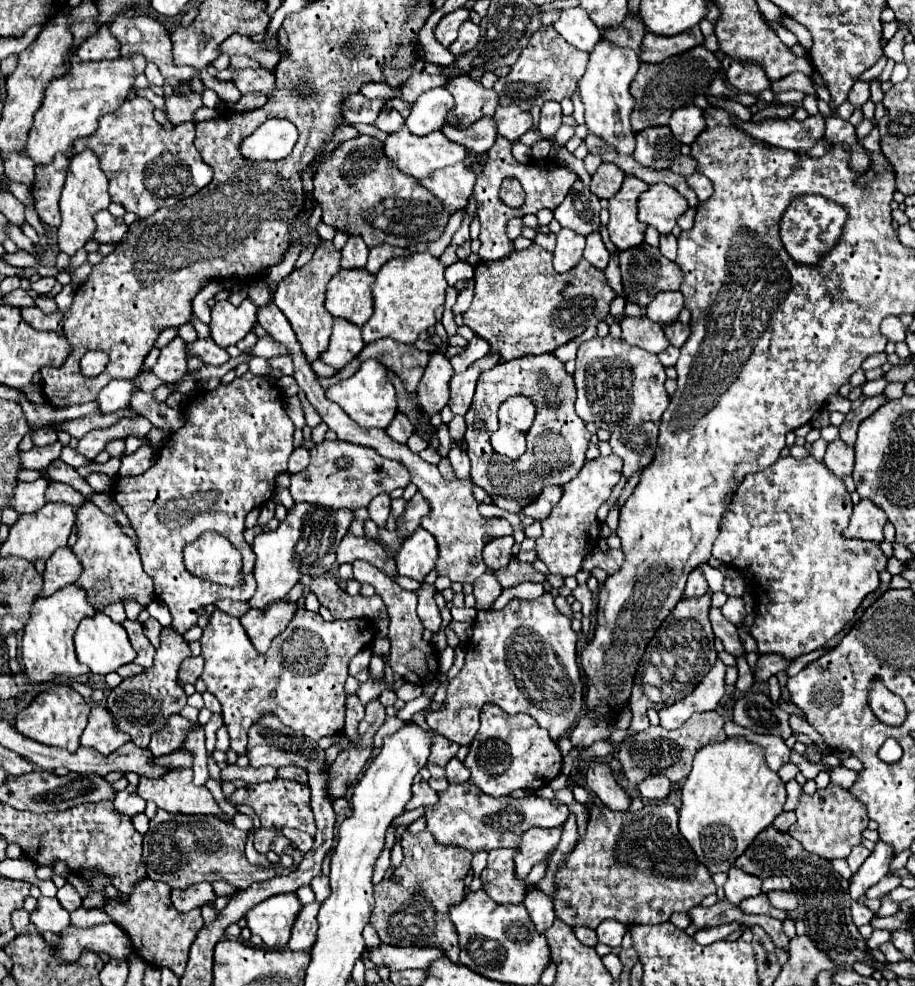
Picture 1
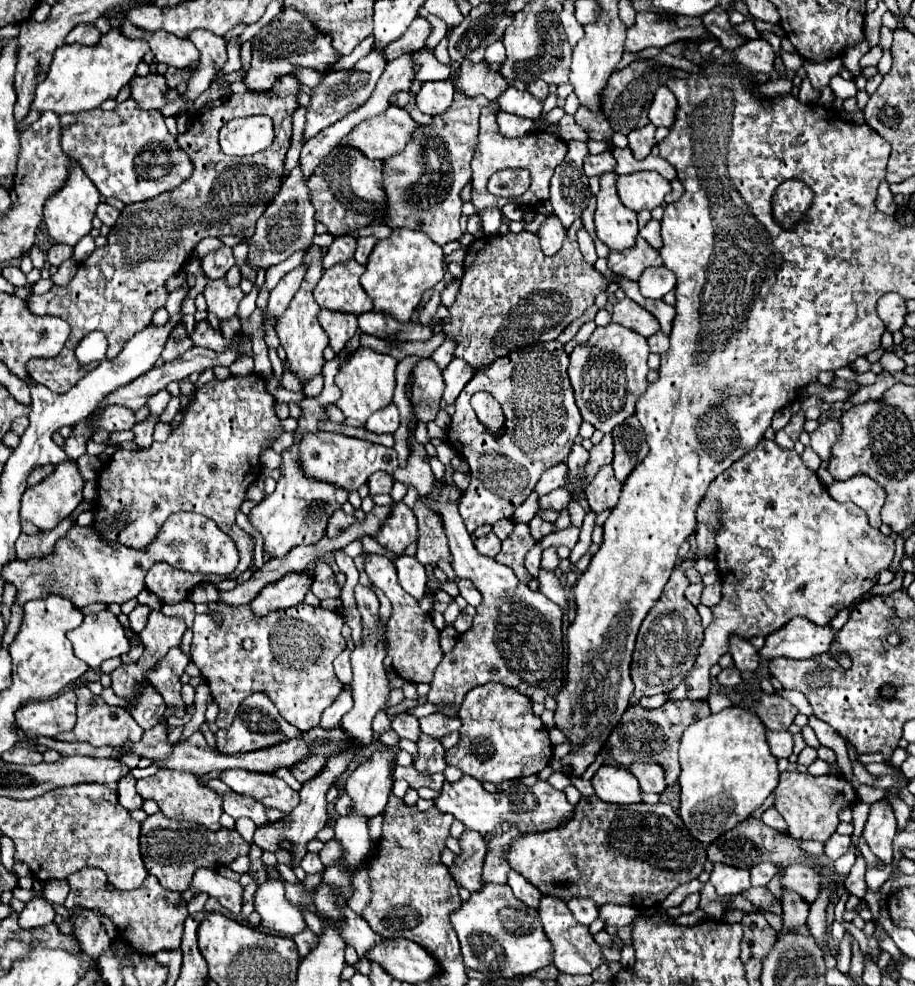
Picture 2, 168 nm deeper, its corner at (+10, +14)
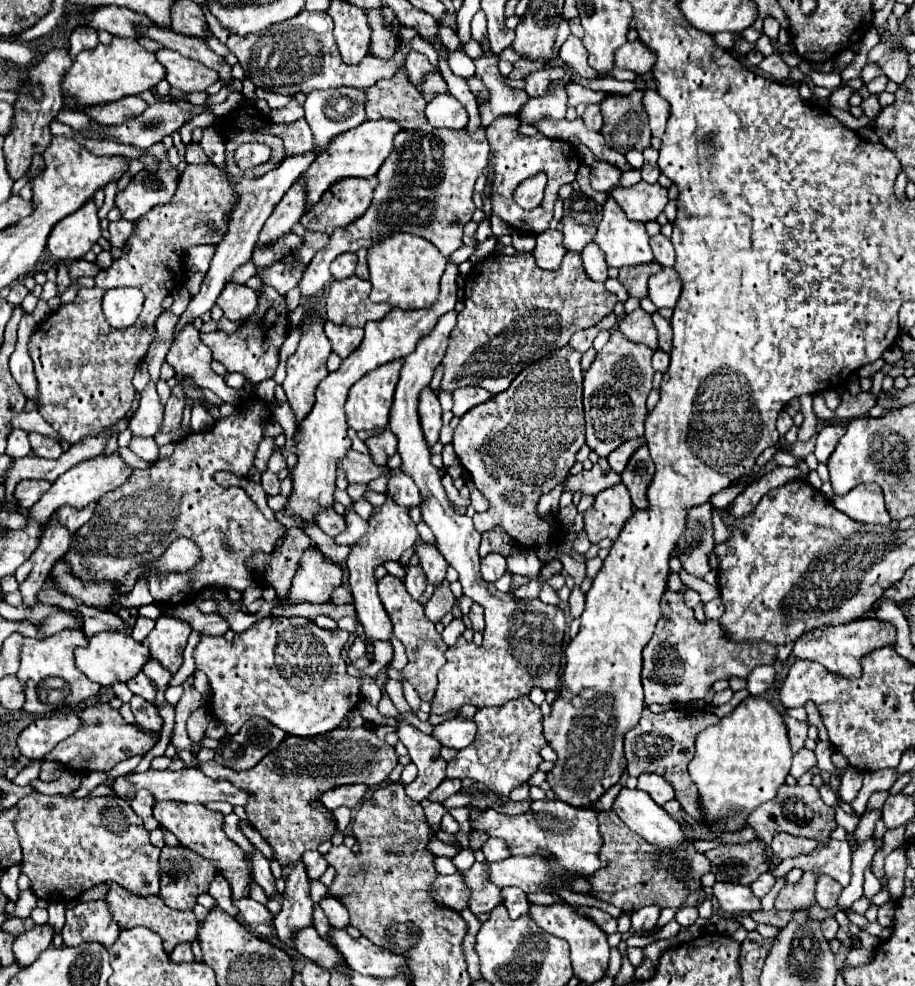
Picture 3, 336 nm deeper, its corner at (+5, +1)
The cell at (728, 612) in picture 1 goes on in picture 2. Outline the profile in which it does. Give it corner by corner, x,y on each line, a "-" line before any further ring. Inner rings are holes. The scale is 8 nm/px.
717,579
713,585
707,585
703,595
701,595
701,603
707,607
713,607
721,601
721,579

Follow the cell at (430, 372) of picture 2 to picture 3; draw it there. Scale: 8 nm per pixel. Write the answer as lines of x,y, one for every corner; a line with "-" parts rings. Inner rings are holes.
424,388
418,398
418,414
422,422
422,432
428,442
428,448
432,448
438,438
440,438
440,428
442,428
442,408
436,398
436,392
432,388

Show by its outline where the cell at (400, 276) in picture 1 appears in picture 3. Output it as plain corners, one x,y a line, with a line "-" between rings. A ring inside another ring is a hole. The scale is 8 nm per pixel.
408,232
392,234
390,238
384,238
384,242
378,242
378,246
368,248
370,282
374,286
370,292
370,300
388,302
390,306
404,310
426,308
438,298
444,266
446,258
432,242
426,242
424,238

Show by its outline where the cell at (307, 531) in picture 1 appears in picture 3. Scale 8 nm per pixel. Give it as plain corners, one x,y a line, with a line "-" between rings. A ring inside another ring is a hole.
448,260
444,276
440,280
440,296
436,298
436,302
428,308
422,310
398,310
392,308
382,320
376,322
368,322
366,324
366,336
362,340
362,344
358,346
358,350
354,350
344,362
342,366
328,374
326,380
320,382
318,390
316,390
316,404
312,408
312,412
304,418
304,422
300,424
300,432
294,436
296,448
298,448
298,466
296,470
292,470
292,478
294,478
294,490
290,496
288,506
284,508
288,514
296,514
302,516
304,520
314,520
314,514
320,508
328,508
334,502
334,490
336,490
336,462
338,458
342,458
342,454
348,454
350,450
350,438
348,438
348,422
346,422
346,396
348,390
352,388
352,384
356,380
360,380
366,372
396,360
396,358
404,358
408,354
414,352
416,344
420,338
424,338
434,324
438,322
438,318
442,314
446,314
448,310
454,310
456,306
456,278
458,278
458,266
454,262

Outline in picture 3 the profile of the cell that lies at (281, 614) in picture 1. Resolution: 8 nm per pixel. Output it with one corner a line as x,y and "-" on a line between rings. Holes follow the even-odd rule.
310,546
300,560
300,568
294,576
286,600
292,604
302,604
302,602
324,604
330,600
332,592
342,584
342,576
344,576
342,566
326,560
322,552

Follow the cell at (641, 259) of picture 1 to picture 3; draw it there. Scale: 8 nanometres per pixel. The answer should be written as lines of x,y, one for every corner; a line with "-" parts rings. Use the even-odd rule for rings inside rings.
656,262
642,264
642,266
630,266
630,268
620,268
620,284
628,290
630,296
634,298
646,298
648,296
648,278
656,272
660,272
662,266

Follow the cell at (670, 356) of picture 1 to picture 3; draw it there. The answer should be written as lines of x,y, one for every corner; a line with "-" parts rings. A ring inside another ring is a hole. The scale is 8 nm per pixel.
656,350
654,352
654,360
652,360
654,370
658,370
658,372
664,374
668,370
668,362
670,362
670,356
666,352
662,352
662,350

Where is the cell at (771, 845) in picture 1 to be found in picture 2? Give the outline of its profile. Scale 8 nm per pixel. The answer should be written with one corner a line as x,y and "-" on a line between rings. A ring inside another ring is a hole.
749,817
747,821
739,823
735,829
731,829
729,833
725,833
723,837
719,837
715,843
707,847
707,857
713,863
725,863
725,865
739,867
739,869
751,869
753,865
763,863
763,861
771,861
775,865
787,865
791,861
797,861
803,855
805,851
799,847
797,839
793,839
785,831
767,827
761,819
755,819
755,817

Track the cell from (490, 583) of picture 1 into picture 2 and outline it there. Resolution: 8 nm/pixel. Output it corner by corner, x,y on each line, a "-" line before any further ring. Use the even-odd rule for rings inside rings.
461,579
457,585
459,585
459,593
461,593
461,597
463,597
469,605
477,607
477,605
481,603
481,593
477,593
477,587
475,587
469,579

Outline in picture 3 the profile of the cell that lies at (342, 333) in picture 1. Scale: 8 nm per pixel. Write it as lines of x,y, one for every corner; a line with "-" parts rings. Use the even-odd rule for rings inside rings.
330,320
324,324
324,332
332,344
332,350
340,358
348,358
362,342
364,330
362,328
352,328
352,326
336,326

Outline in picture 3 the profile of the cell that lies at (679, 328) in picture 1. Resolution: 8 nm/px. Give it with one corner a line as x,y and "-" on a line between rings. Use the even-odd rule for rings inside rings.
658,312
652,314
652,320
654,320
654,326
658,330
658,350
670,352
670,346
672,346
672,326
670,326
670,322
664,320

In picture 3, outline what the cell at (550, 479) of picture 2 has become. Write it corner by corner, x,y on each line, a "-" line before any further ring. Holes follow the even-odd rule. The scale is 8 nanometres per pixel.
600,457
590,470
570,476
566,482
566,490
572,490
572,492
580,490
584,494
598,494
618,482
622,482
620,474
614,474
614,470
610,470
610,464
608,464
606,457

